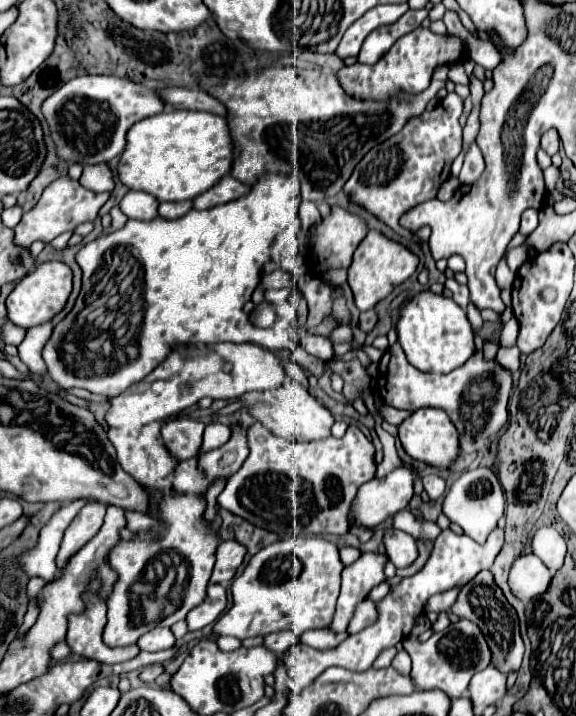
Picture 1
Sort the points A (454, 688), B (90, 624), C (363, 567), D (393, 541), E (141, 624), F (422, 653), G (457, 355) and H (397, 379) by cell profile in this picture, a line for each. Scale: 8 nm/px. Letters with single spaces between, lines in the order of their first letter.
A F
B
C
D
E
G
H

